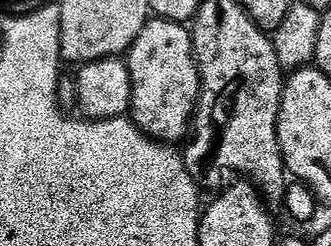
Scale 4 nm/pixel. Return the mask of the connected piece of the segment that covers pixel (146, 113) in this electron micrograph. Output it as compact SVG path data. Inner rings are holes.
M152 17L125 58L130 72L132 121L156 141L178 143L188 133L199 98L199 69L194 60L190 31L180 22Z

